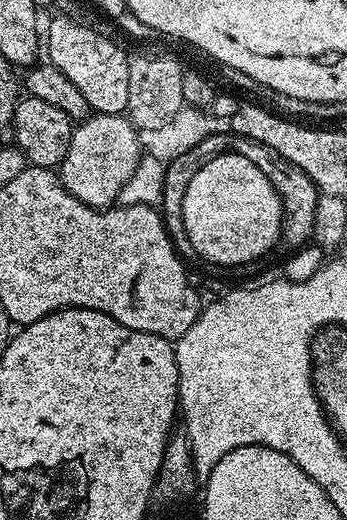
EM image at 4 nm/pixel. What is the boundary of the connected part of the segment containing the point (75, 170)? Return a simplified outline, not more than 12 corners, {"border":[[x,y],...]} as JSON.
{"border":[[91,114],[60,165],[80,202],[108,208],[144,149],[125,115]]}

